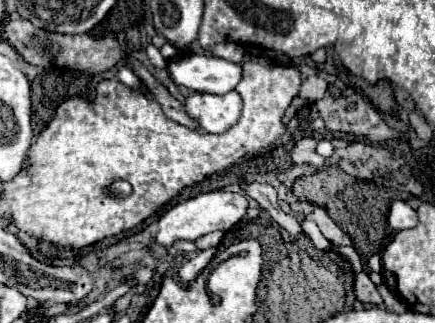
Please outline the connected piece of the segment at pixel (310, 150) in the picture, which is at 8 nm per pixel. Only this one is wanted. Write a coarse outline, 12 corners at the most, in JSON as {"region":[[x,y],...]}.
{"region":[[302,141],[292,149],[292,161],[310,167],[324,167],[326,159],[316,153],[316,141]]}

